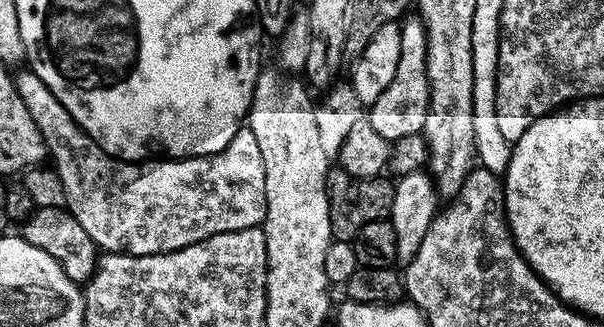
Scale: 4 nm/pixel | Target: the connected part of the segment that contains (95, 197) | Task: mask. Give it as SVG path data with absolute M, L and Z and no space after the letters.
M23 70L19 76L16 76L16 87L20 98L24 98L24 106L28 106L28 114L32 114L32 122L36 122L36 126L44 138L49 159L51 161L54 159L54 161L52 161L52 167L54 171L57 172L60 182L64 186L66 208L76 218L76 222L80 222L80 226L84 226L84 231L88 234L88 238L92 238L92 242L103 253L127 252L130 256L151 256L152 254L160 254L161 252L175 252L184 246L192 246L204 238L212 238L216 234L257 228L265 221L266 171L264 170L264 158L260 154L260 142L256 142L256 134L252 134L252 130L249 126L239 128L237 134L232 138L232 142L228 142L228 146L224 146L224 150L220 150L211 156L158 158L153 162L127 162L121 158L115 158L107 154L106 151L74 121L72 114L68 114L68 110L64 110L64 106L56 98L56 94L52 94L52 90L48 90L48 86L44 86L44 82L40 82L40 78L35 72Z

